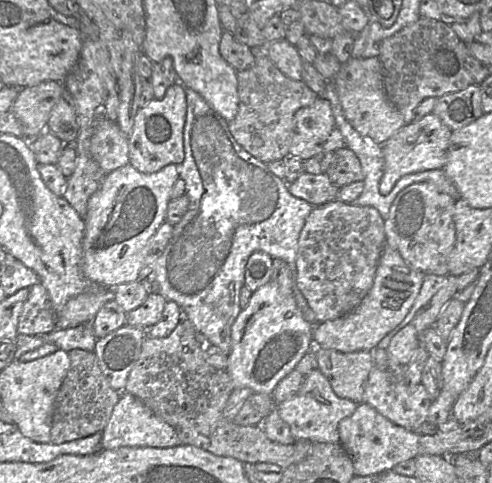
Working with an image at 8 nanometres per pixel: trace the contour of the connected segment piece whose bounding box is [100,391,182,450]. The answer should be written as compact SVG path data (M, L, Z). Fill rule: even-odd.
M122 391L110 420L102 431L100 447L105 450L114 450L120 447L169 448L181 444L173 427L156 416L141 400Z

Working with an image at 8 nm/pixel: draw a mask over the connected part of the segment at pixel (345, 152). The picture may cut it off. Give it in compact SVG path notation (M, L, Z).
M340 148L333 153L333 161L325 174L336 187L364 180L358 157L348 148Z

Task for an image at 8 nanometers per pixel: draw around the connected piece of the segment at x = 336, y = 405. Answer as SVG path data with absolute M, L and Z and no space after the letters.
M316 369L304 376L302 386L295 396L276 404L276 408L280 418L289 425L296 441L339 443L338 425L342 419L355 412L357 405L352 400L338 397L328 379Z

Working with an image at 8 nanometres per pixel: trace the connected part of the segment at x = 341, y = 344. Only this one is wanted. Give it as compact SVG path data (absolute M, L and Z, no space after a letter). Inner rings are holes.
M385 244L373 285L367 295L351 313L315 325L312 334L314 345L343 353L371 352L407 316L420 292L425 275L408 263L397 250Z

